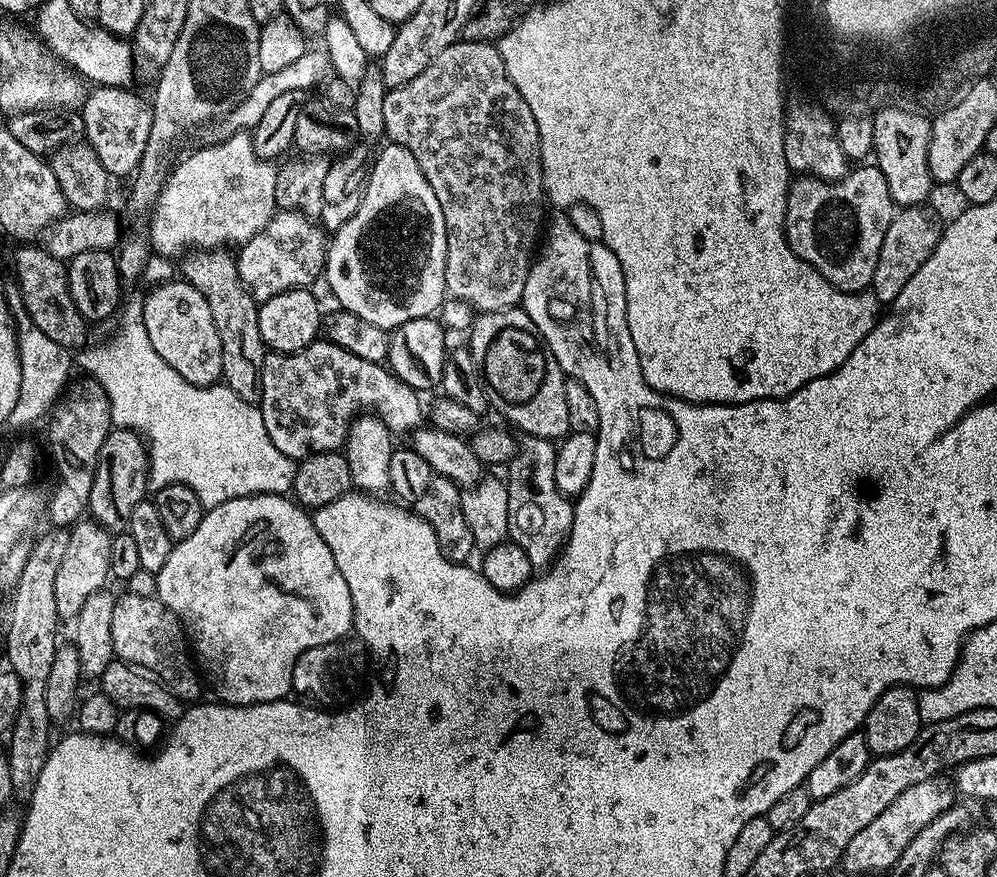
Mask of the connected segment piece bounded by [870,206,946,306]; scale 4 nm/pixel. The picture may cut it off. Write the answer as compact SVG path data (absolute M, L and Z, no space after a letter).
M928 207L900 208L892 217L886 238L882 238L882 250L878 250L878 266L874 266L874 278L870 285L870 290L881 305L891 306L894 303L898 294L902 294L906 282L910 282L910 278L922 270L922 262L934 254L934 246L938 246L942 238L946 220Z

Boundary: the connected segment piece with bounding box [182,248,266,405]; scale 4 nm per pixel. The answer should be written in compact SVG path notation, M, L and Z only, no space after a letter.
M224 248L211 250L193 250L183 257L183 279L187 280L210 306L210 315L214 318L214 330L222 342L222 380L242 402L259 405L262 398L262 366L266 349L262 334L258 334L258 304L240 280L236 256Z

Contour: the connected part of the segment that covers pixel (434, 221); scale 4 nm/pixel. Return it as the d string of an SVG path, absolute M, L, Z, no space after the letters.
M385 143L380 153L375 153L370 164L368 185L354 218L337 232L331 233L326 248L323 279L339 307L350 314L358 314L374 326L391 330L414 318L432 316L446 299L446 222L434 190L426 182L426 174L414 162L410 150L401 144Z

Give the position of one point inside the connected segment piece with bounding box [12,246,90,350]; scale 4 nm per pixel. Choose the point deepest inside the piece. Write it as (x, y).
(43, 280)

